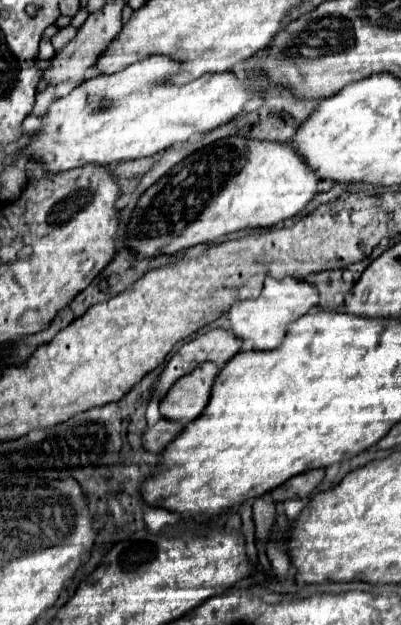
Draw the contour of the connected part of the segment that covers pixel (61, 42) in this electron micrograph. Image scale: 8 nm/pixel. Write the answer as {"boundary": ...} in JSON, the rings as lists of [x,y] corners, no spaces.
{"boundary":[[[66,26],[66,28],[60,28],[54,36],[52,36],[52,44],[54,44],[54,48],[56,50],[60,50],[62,46],[66,46],[74,36],[76,36],[76,28],[72,28],[72,26]]]}

